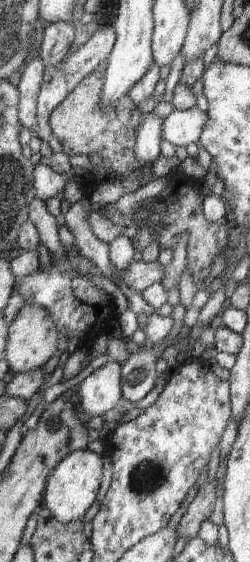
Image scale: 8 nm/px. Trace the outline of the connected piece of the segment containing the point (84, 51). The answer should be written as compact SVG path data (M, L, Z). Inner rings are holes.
M108 23L104 29L96 32L77 52L73 53L69 59L65 59L57 66L46 67L43 74L43 83L40 89L39 100L37 102L35 127L35 135L41 141L46 141L50 149L56 154L62 151L61 142L55 137L52 132L49 118L51 112L81 83L84 77L94 72L94 69L100 67L101 64L107 61L109 54L114 46L115 32L111 23Z

